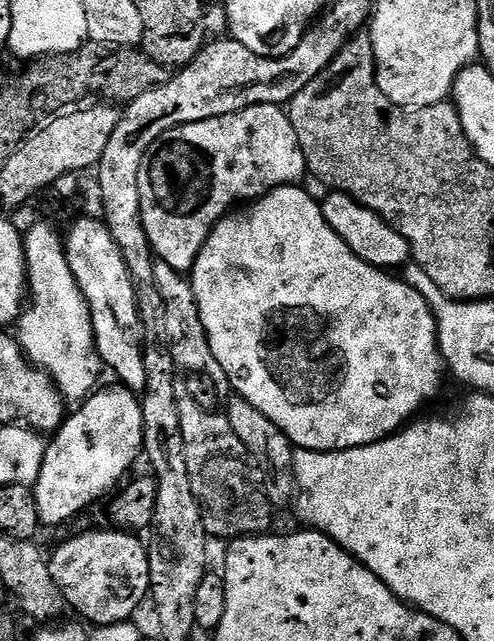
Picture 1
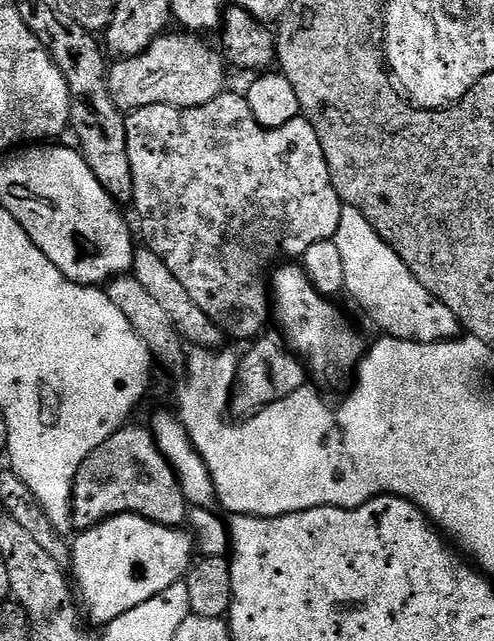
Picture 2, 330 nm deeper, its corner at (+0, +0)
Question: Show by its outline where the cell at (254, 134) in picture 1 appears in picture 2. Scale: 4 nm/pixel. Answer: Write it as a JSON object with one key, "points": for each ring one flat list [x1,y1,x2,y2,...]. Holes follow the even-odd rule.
{"points":[[226,90,214,102,206,102,206,106,197,108,175,108,174,106,146,106,137,112,127,113,126,146,130,158,130,170,134,178,134,194,132,204,140,215,140,232,144,235,143,243,166,266,170,266,174,278,186,286,190,298,206,310,206,314,224,333,225,337,236,340,248,340,259,337,264,331,264,322,270,318,270,273,277,267,278,261,288,262,293,258,303,258,306,250,314,246,314,242,326,242,335,237,338,230,338,218,342,201,338,190,334,190,334,182,330,178,330,170,326,166,326,158,322,154,322,142,318,142,318,134,314,134,314,126,303,118,286,122,281,128,264,128,250,114,250,106,243,95]]}

